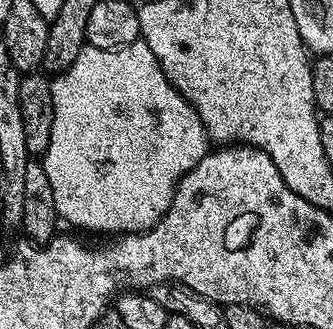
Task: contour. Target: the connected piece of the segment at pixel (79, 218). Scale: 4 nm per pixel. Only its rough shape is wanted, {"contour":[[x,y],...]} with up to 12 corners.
{"contour":[[143,41],[51,78],[61,222],[145,233],[210,152]]}

